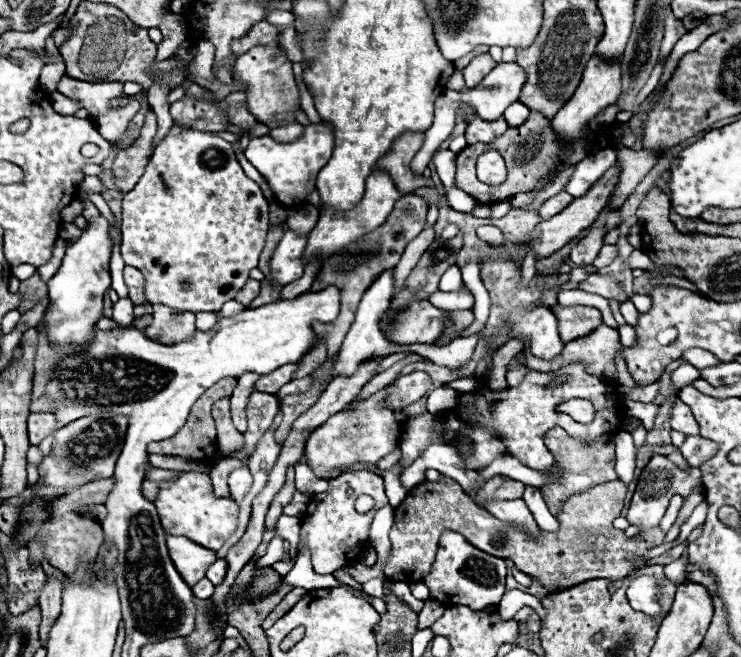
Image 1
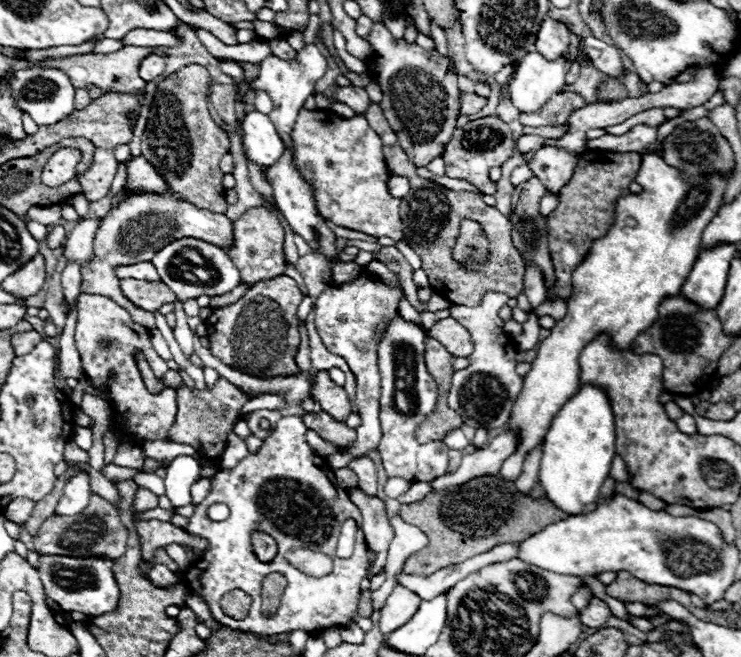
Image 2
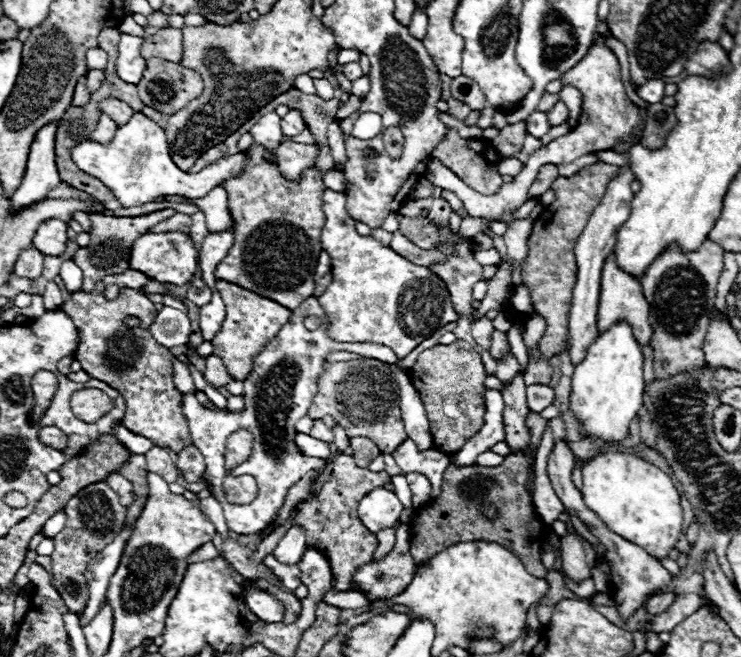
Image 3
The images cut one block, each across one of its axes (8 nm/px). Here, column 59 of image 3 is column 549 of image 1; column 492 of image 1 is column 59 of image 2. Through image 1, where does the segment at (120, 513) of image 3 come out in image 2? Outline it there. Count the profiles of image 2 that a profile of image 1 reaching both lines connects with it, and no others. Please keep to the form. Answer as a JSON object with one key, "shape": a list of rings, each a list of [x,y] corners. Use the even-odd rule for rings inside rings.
{"shape":[[[98,494],[90,496],[90,504],[78,516],[50,516],[34,538],[36,552],[56,556],[78,556],[78,558],[120,558],[126,552],[128,532],[120,520],[118,510]]]}

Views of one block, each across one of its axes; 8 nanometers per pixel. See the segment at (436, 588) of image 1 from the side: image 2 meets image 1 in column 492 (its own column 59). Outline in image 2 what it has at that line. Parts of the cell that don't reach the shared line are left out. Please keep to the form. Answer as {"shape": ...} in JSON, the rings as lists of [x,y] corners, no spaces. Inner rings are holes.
{"shape":[[[40,556],[40,578],[50,596],[62,610],[78,610],[84,616],[98,616],[102,612],[112,612],[118,606],[120,590],[112,576],[114,560],[94,560],[94,558],[66,558],[66,556]]]}

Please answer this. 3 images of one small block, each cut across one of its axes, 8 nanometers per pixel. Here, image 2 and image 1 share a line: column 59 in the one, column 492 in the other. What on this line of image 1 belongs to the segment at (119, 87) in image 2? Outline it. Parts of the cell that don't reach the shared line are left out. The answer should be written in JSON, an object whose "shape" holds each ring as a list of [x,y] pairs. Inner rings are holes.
{"shape":[[[480,54],[480,56],[476,56],[476,58],[462,70],[464,80],[466,80],[466,86],[468,86],[468,88],[478,86],[480,80],[482,80],[494,66],[496,66],[496,62],[490,58],[490,54]]]}

